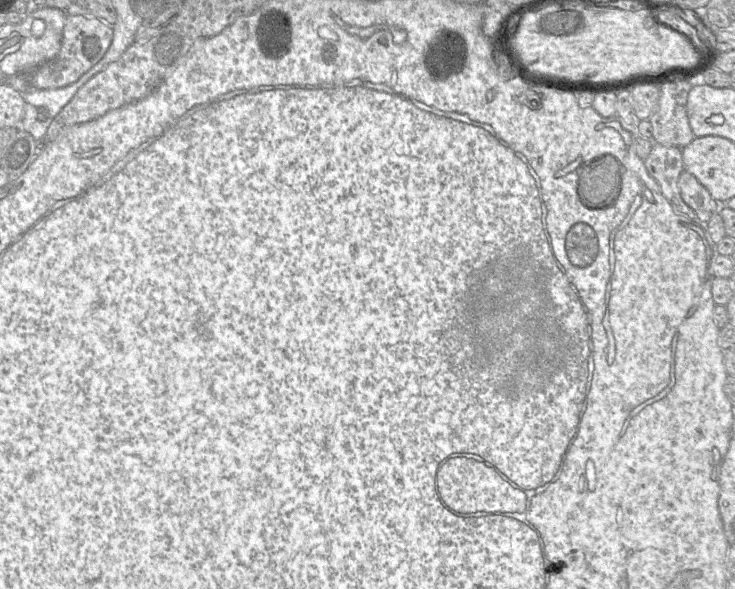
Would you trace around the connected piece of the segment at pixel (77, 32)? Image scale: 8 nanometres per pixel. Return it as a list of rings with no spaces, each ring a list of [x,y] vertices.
[[[67,15],[64,28],[63,28],[63,32],[62,32],[61,47],[60,47],[58,54],[52,60],[37,67],[29,74],[17,74],[17,75],[27,75],[27,79],[29,80],[30,85],[37,89],[61,88],[61,87],[70,85],[76,82],[84,73],[86,73],[91,67],[93,67],[97,62],[100,61],[100,59],[104,56],[104,54],[107,52],[108,48],[110,47],[110,44],[112,43],[112,39],[113,39],[113,27],[105,23],[101,19],[90,17],[90,16],[85,16],[85,15]]]

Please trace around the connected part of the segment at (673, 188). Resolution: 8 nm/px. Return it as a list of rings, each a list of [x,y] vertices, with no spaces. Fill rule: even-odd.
[[[654,143],[644,163],[648,173],[659,184],[662,194],[674,209],[688,219],[700,221],[683,201],[678,187],[679,176],[684,171],[682,148]]]

